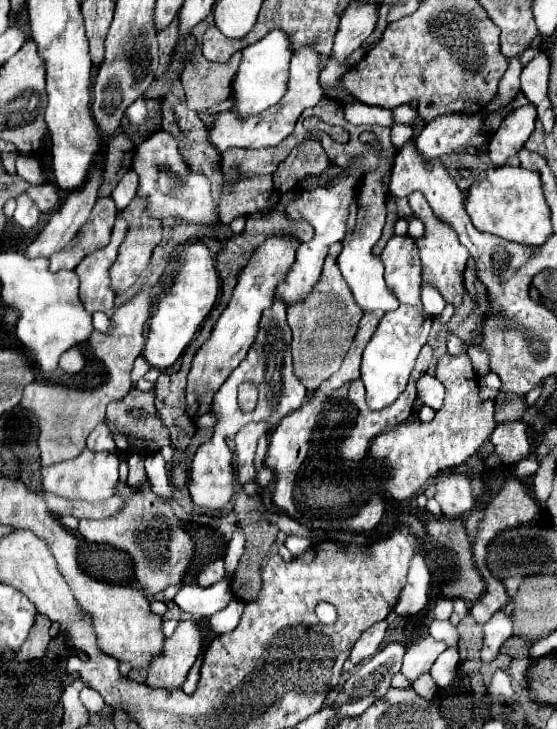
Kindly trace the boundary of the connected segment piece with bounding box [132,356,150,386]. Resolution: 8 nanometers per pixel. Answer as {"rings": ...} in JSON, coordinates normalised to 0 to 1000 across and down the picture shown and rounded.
{"rings":[[[248,488],[244,497],[241,497],[241,505],[237,505],[237,527],[244,529],[248,521],[251,521],[266,508],[269,508],[269,499],[266,499],[255,488]]]}

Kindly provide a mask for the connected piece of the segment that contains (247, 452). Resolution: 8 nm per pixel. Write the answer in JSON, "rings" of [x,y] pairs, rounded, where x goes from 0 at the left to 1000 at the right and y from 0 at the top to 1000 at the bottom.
{"rings":[[[445,582],[438,584],[420,606],[424,606],[424,658],[427,664],[442,664],[456,658],[456,620],[460,620],[460,606],[470,595],[481,593],[478,582]]]}

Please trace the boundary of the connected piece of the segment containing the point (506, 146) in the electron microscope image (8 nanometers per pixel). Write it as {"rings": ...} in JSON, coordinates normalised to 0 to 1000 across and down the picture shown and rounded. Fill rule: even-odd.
{"rings":[[[955,143],[923,151],[908,159],[890,184],[880,189],[876,214],[887,228],[905,228],[916,214],[926,214],[959,178],[962,148]]]}

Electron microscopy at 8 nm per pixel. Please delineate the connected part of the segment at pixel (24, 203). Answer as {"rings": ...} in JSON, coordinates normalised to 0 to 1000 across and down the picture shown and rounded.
{"rings":[[[36,269],[32,272],[32,283],[25,288],[25,305],[32,310],[39,310],[43,316],[54,316],[57,310],[65,310],[68,296],[72,296],[72,288],[65,285],[65,280],[54,272]]]}

